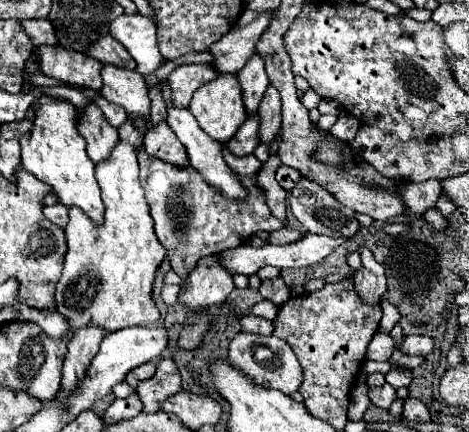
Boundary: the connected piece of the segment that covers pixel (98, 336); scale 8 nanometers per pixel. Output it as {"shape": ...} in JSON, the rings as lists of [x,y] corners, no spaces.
{"shape":[[[82,327],[74,339],[68,341],[68,355],[64,359],[64,377],[62,391],[74,391],[78,379],[84,377],[90,361],[98,353],[98,347],[104,339],[106,331],[102,327]]]}

